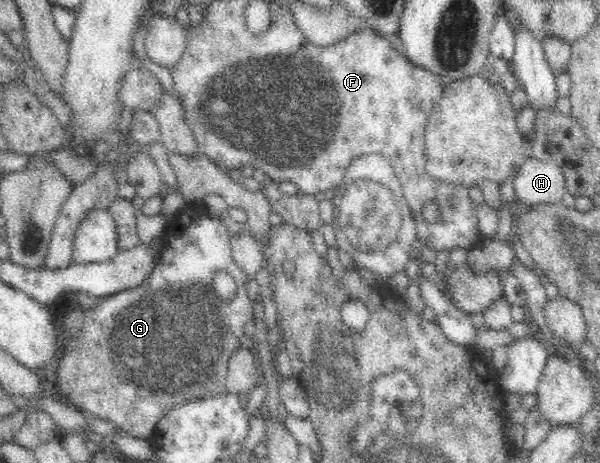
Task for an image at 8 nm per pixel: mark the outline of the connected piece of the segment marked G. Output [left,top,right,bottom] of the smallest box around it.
[52,206,254,441]

